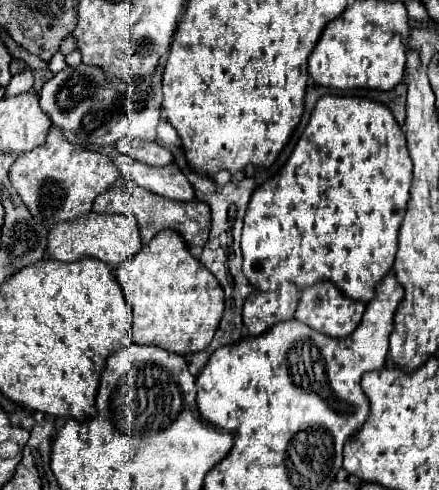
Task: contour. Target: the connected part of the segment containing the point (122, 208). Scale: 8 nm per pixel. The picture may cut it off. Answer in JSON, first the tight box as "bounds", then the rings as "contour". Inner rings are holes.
{"bounds":[92,184,210,248],"contour":[[[126,184],[120,188],[108,188],[100,196],[96,196],[96,200],[92,204],[92,212],[134,216],[134,220],[140,228],[140,238],[144,244],[150,242],[160,230],[174,230],[184,238],[184,242],[190,248],[194,248],[194,246],[204,246],[208,240],[208,232],[210,232],[210,208],[208,208],[208,204],[204,204],[200,200],[190,200],[190,202],[166,200],[162,196],[156,196],[148,190],[142,190],[142,188],[132,186],[132,184]]]}

